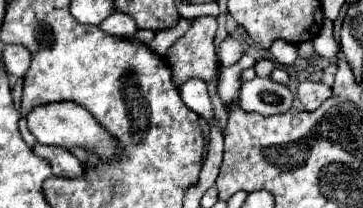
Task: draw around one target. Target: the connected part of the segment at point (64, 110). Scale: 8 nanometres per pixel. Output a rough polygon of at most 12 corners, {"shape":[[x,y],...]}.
{"shape":[[75,103],[27,113],[29,131],[53,147],[79,145],[113,163],[117,139]]}

